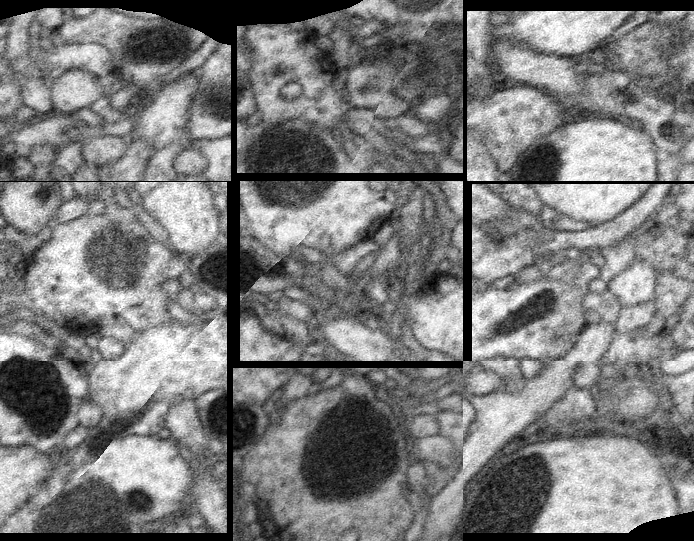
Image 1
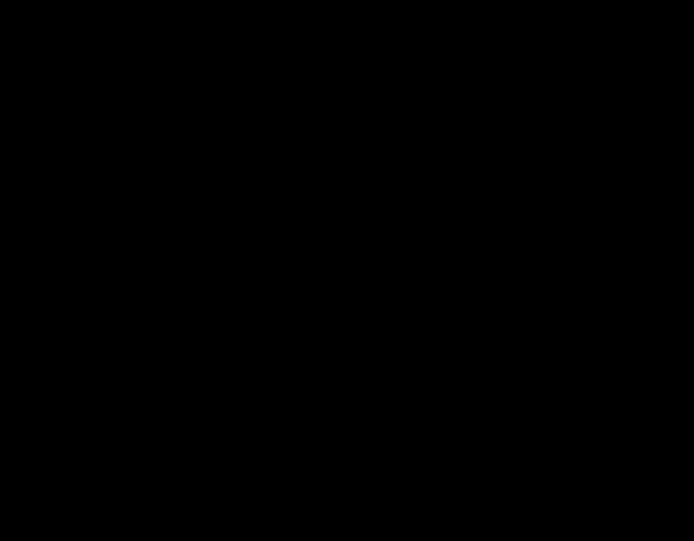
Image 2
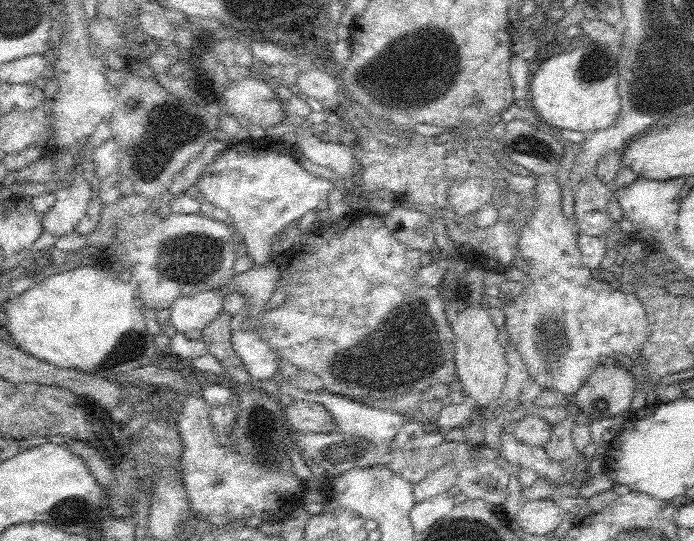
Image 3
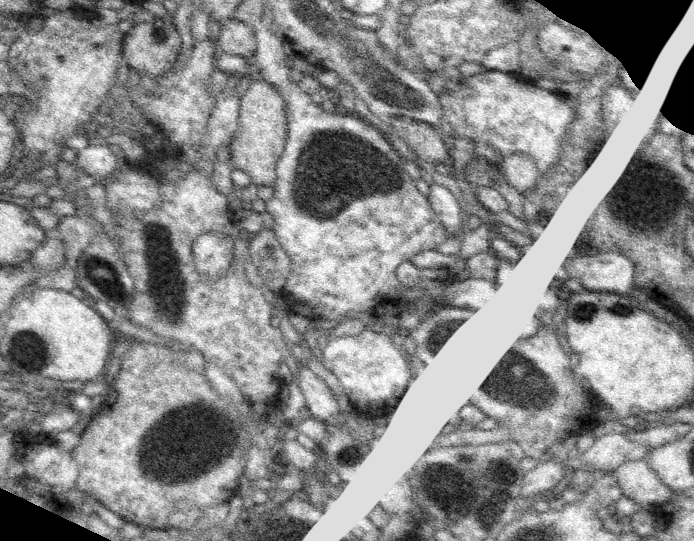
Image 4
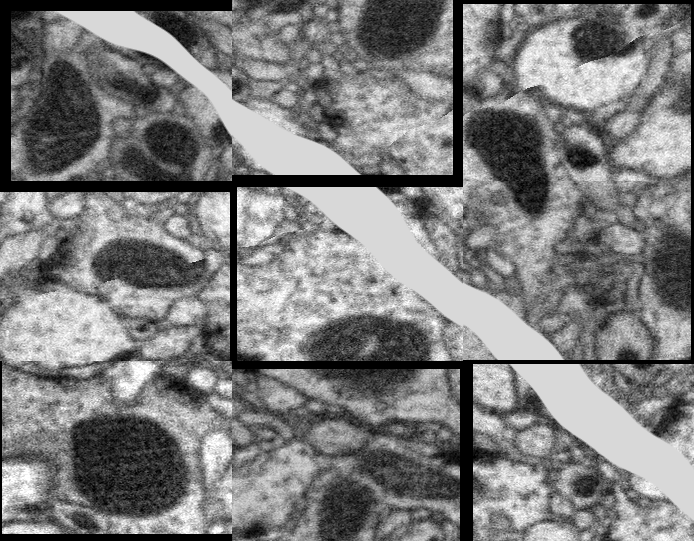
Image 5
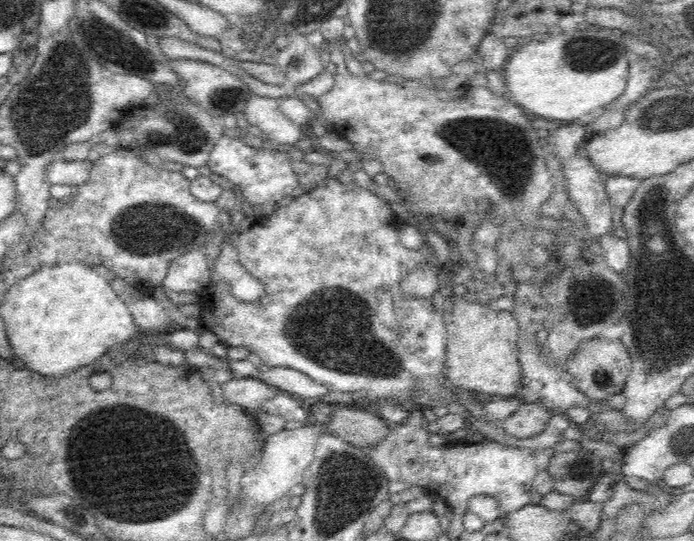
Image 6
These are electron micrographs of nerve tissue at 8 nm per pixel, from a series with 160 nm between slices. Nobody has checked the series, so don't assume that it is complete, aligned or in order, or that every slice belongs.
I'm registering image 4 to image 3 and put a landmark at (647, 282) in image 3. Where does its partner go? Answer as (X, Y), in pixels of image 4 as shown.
(63, 112)

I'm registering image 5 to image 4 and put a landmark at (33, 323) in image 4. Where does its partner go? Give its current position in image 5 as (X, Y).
(624, 70)

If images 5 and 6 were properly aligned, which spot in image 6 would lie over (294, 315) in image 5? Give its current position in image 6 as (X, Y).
(292, 293)

